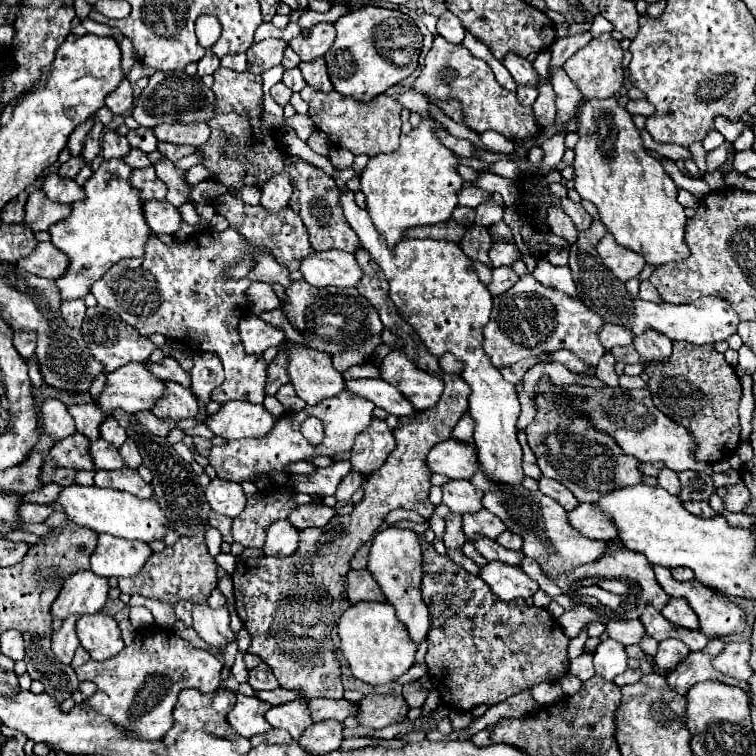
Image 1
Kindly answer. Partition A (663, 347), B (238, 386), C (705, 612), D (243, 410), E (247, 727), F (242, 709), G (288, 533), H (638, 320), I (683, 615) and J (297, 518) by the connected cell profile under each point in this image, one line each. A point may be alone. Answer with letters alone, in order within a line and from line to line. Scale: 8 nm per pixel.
A
B
C
D
E F
G
H
I
J

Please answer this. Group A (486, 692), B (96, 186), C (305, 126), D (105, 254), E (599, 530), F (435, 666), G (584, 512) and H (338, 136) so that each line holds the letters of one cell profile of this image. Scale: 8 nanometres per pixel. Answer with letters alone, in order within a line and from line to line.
A F
B D
C
E G
H

